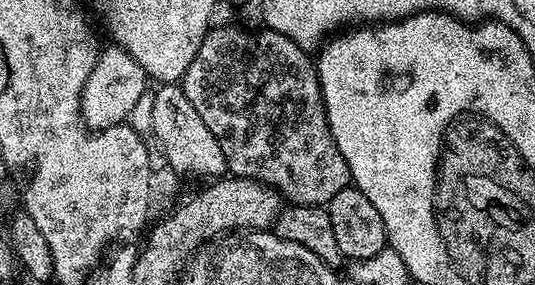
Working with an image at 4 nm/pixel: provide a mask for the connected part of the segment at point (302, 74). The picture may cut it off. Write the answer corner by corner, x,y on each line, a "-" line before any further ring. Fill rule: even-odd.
213,26
194,61
190,61
190,69
186,69
182,80
184,92
190,97
190,105
198,109
198,117
206,121
206,129
218,137
228,171
235,178
265,183
292,205
327,205
334,193
342,193
342,189
349,186
350,176
330,131
320,74
316,72
313,56
290,41
290,37
277,31
259,30

